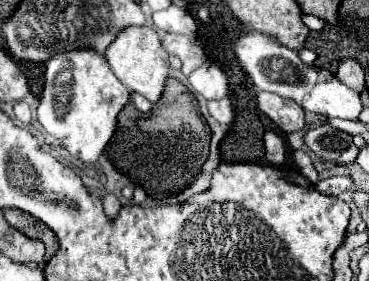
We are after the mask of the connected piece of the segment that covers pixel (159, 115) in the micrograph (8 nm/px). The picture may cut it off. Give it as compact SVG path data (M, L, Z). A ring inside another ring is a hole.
M169 77L161 99L149 113L141 113L127 103L119 113L117 131L107 147L109 161L135 185L139 185L149 197L161 199L167 195L181 193L199 175L201 165L209 155L209 125L199 113L193 93Z

